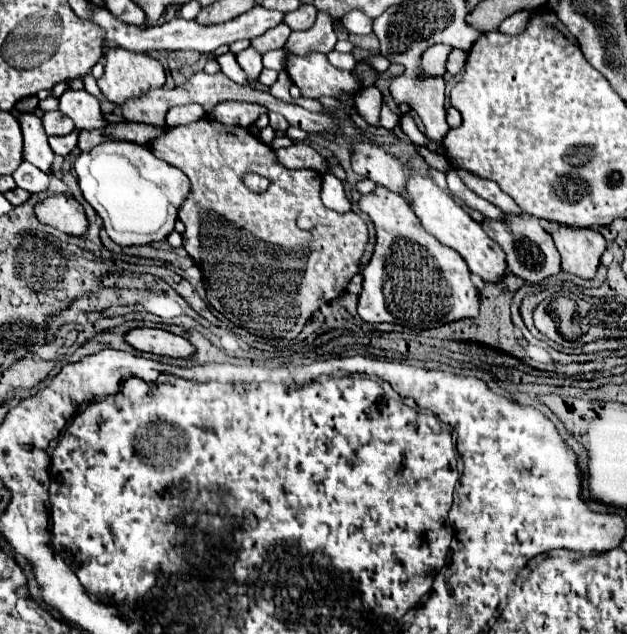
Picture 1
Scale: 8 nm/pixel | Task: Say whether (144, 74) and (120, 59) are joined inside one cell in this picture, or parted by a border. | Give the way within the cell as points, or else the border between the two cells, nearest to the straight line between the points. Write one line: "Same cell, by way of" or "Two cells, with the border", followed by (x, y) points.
Same cell, by way of (132, 70)

